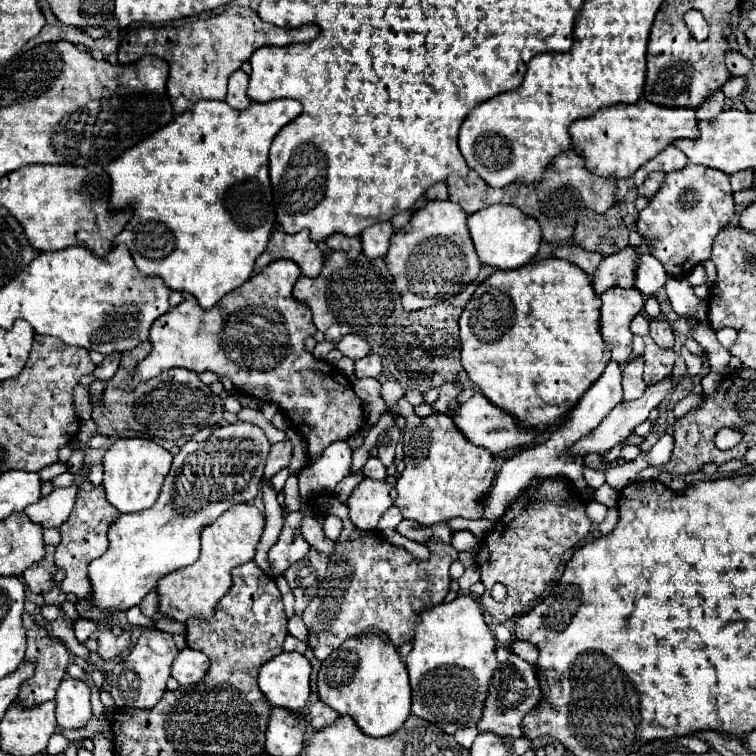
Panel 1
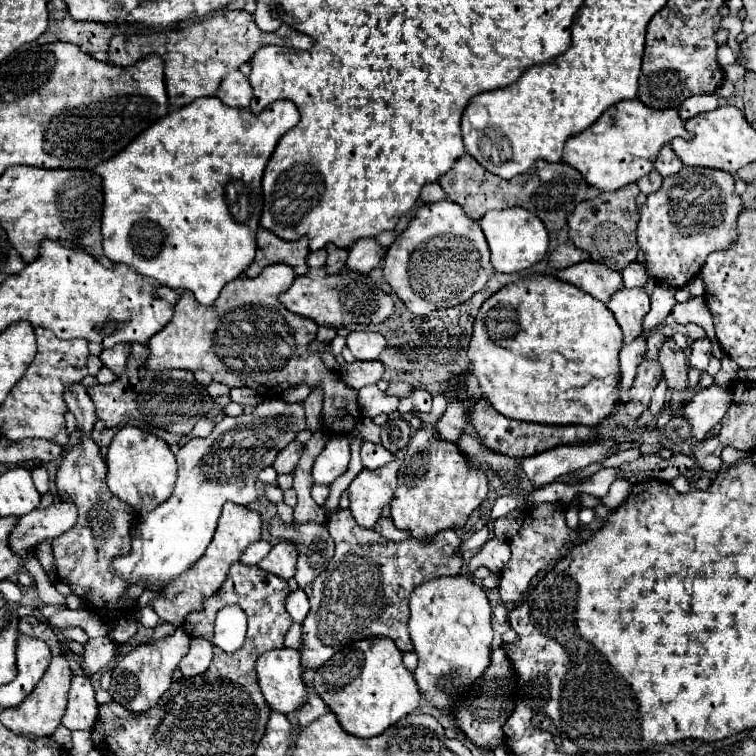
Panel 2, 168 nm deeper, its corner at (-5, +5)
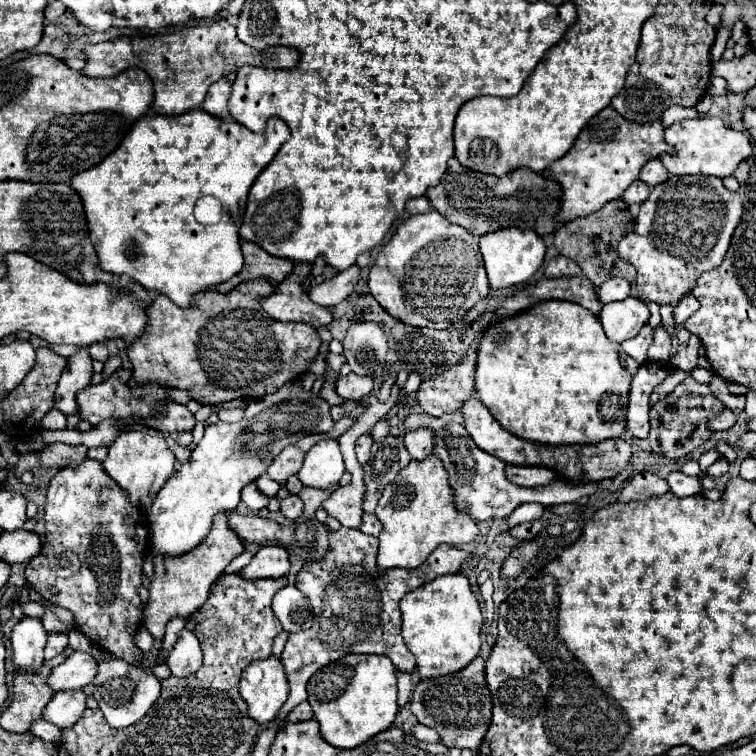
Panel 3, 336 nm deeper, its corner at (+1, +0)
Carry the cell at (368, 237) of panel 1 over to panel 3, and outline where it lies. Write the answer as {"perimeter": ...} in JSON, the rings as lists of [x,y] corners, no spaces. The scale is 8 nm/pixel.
{"perimeter":[[[352,266],[352,268],[344,270],[344,272],[338,272],[334,278],[324,280],[318,286],[312,286],[308,290],[308,296],[318,306],[332,308],[332,306],[340,304],[346,296],[350,296],[350,292],[356,286],[358,278],[360,278],[360,268],[358,266]]]}

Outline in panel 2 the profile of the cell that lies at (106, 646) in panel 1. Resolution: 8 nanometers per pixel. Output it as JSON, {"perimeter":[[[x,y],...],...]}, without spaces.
{"perimeter":[[[96,637],[96,639],[90,639],[84,647],[84,655],[82,655],[82,669],[86,675],[94,675],[96,671],[100,671],[102,667],[106,667],[110,663],[110,659],[114,657],[118,645],[108,637]]]}

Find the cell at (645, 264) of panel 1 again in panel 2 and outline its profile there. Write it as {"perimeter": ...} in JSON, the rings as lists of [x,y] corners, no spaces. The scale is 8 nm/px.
{"perimeter":[[[632,261],[622,271],[622,277],[624,277],[624,287],[646,287],[650,283],[656,283],[656,279],[648,273],[646,265],[640,261]]]}

